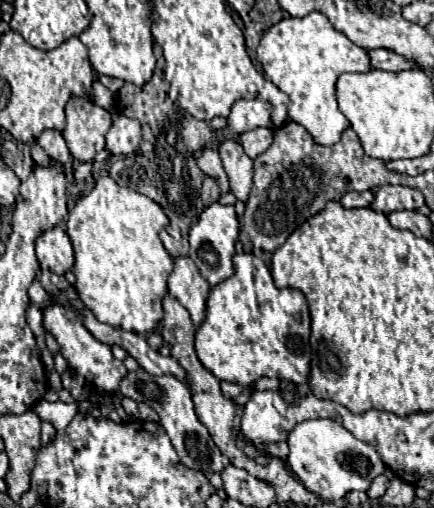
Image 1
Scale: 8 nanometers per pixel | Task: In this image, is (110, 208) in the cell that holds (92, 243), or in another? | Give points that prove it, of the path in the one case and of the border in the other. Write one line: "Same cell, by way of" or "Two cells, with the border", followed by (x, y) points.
Same cell, by way of (93, 243), (103, 212)

